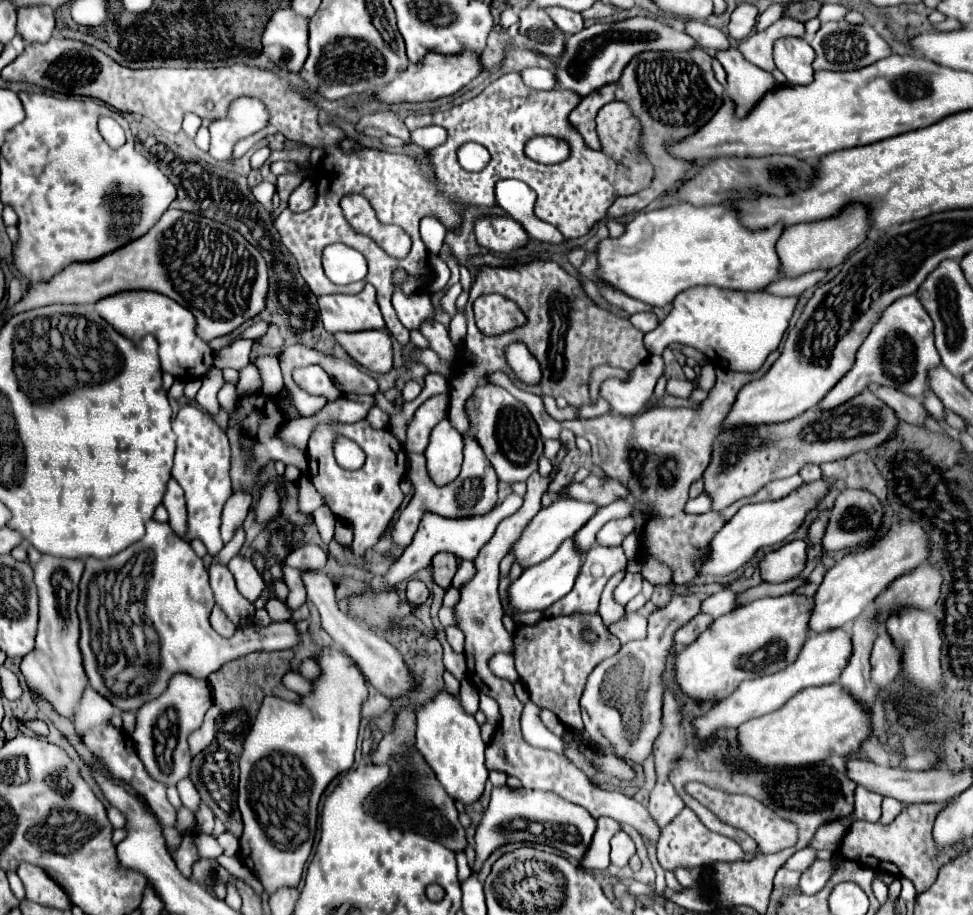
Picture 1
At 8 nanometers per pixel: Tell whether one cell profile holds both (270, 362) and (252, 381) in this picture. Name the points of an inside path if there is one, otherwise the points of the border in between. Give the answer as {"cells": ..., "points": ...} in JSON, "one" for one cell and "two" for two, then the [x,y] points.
{"cells":"two","points":[[254,363],[257,364],[257,367],[260,369],[260,374],[262,375],[263,386],[261,393]]}

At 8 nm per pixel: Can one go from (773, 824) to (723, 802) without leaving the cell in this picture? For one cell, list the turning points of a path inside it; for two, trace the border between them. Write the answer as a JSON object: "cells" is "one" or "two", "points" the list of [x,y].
{"cells":"one","points":[[768,829]]}

